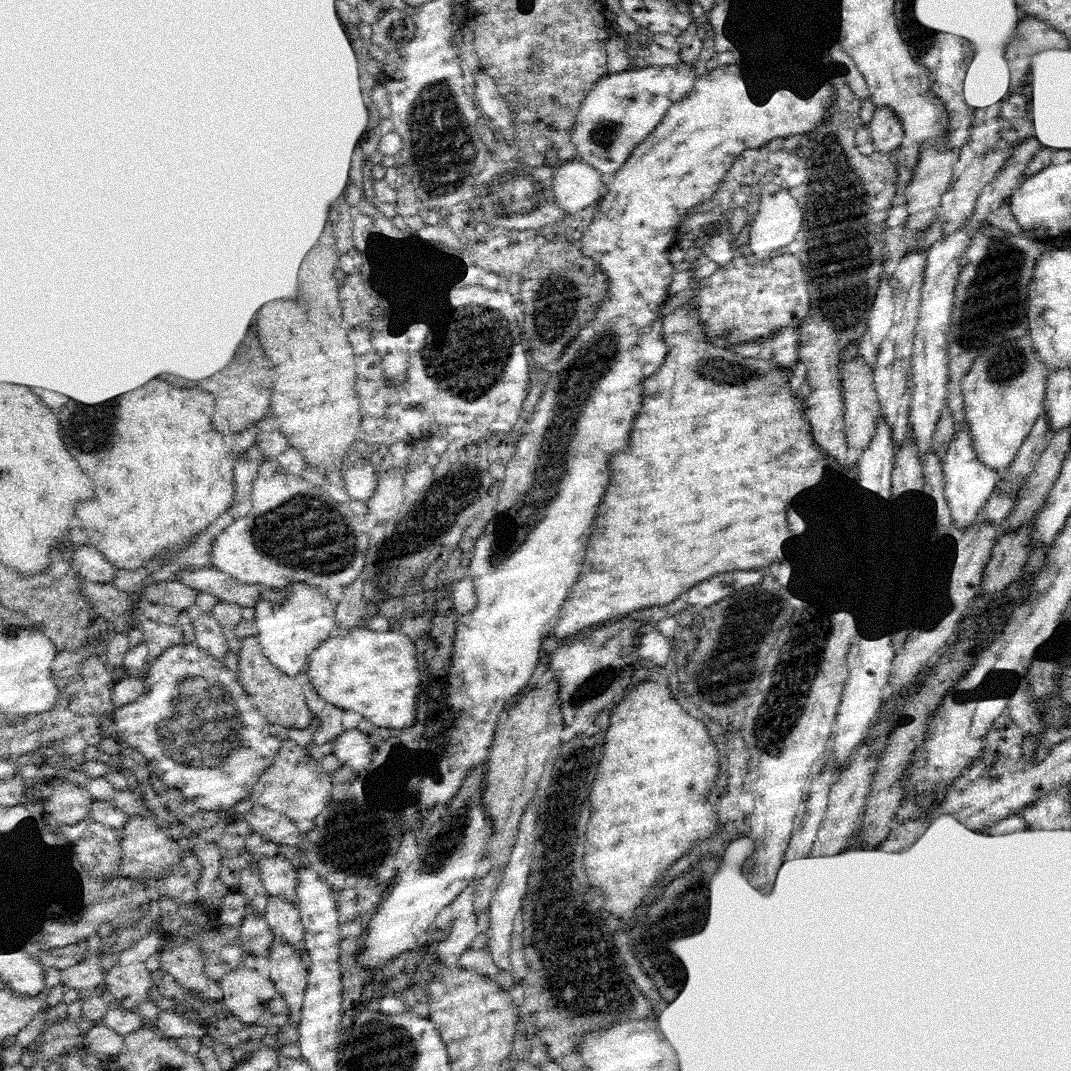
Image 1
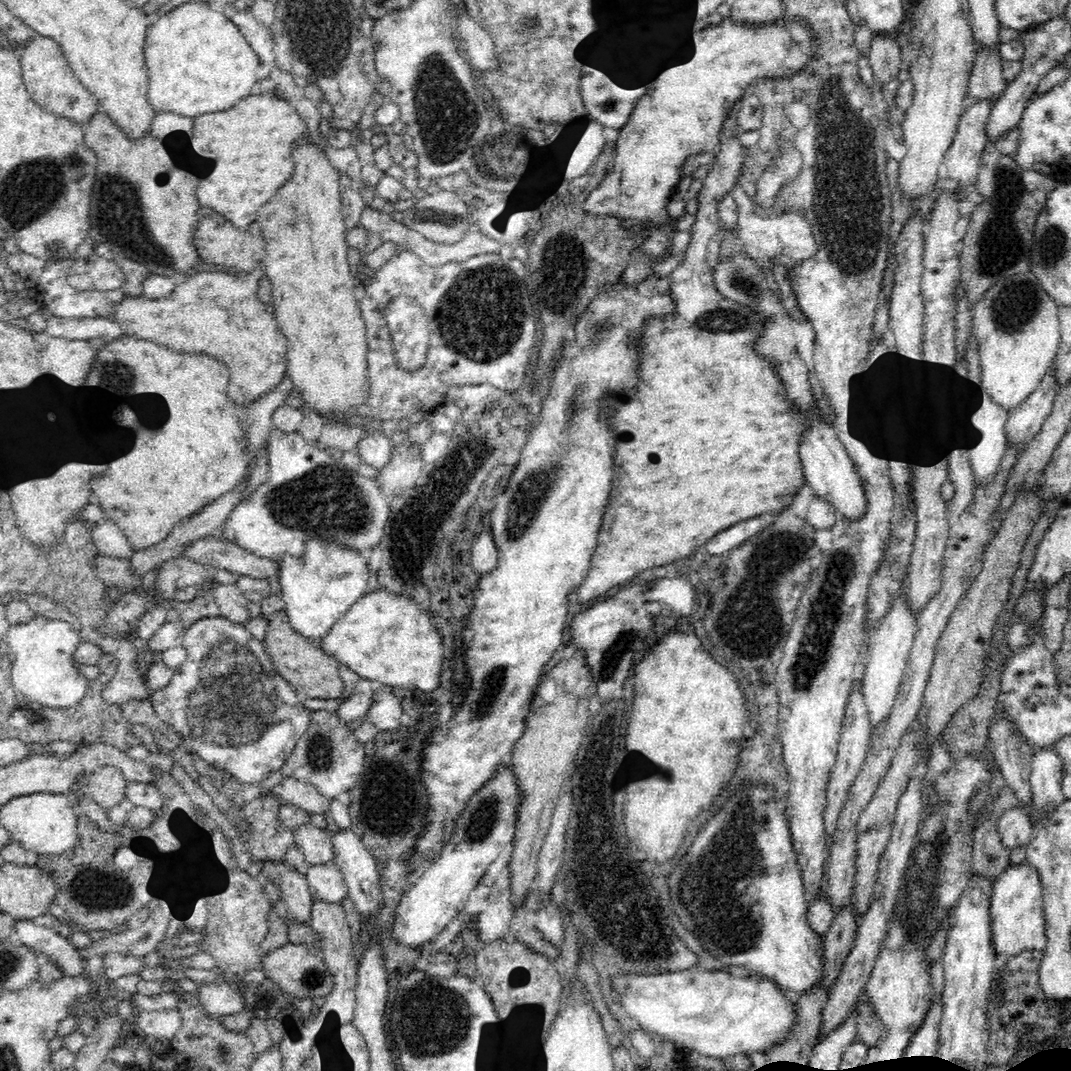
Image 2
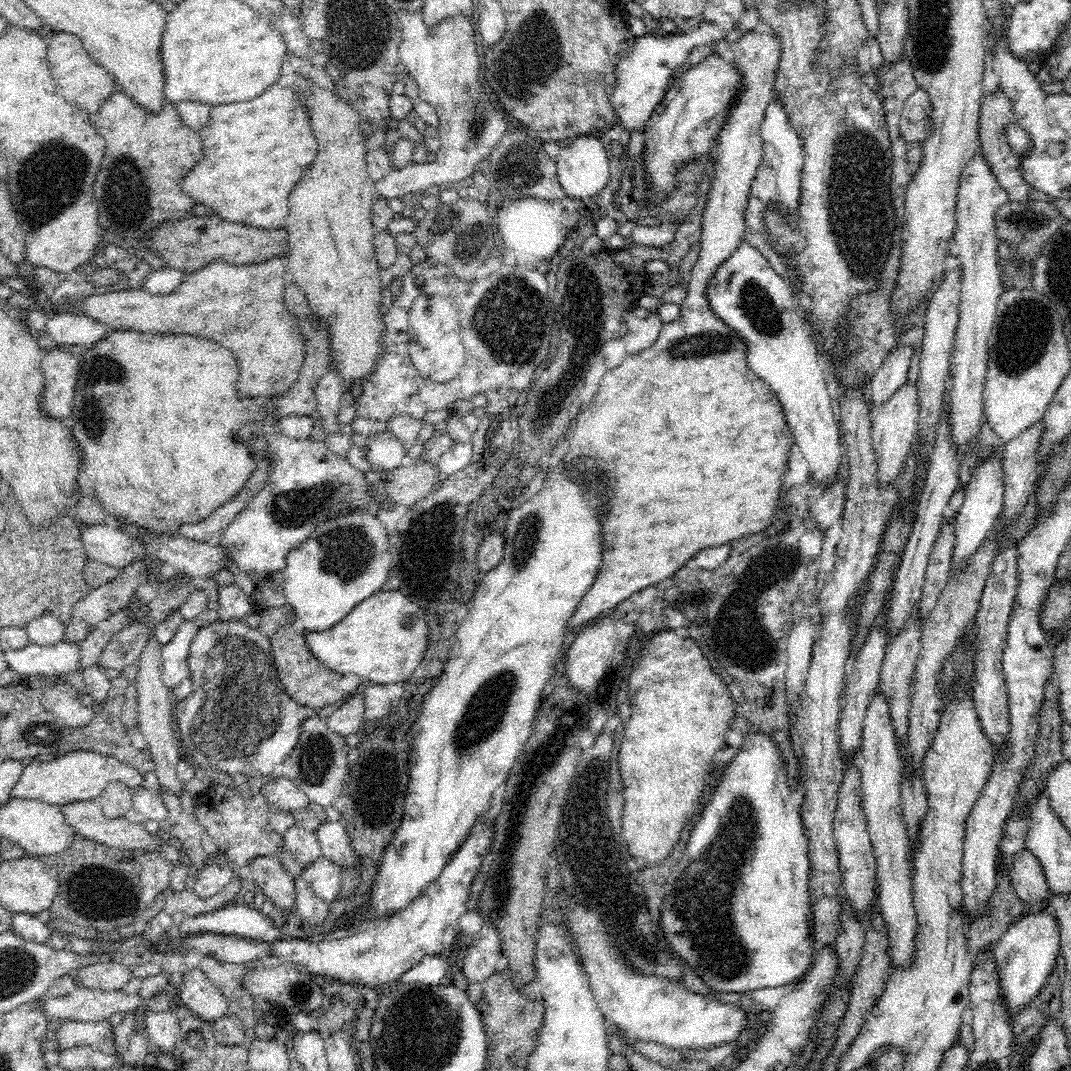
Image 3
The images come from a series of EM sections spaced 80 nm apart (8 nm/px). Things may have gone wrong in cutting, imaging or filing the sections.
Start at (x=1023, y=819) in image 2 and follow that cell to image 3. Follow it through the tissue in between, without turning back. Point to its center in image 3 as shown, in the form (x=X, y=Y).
(x=1029, y=880)

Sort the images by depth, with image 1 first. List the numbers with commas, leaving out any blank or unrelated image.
1, 2, 3

